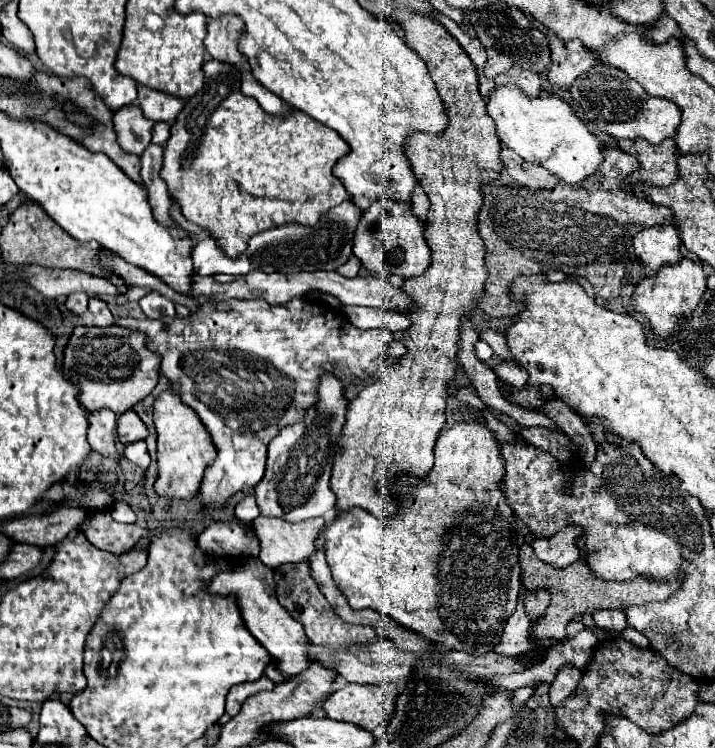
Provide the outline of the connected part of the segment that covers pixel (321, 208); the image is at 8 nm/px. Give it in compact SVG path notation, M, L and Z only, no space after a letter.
M206 61L202 71L202 91L188 99L170 129L172 135L164 147L164 167L160 177L168 185L170 199L180 205L182 215L190 223L206 229L224 255L238 259L254 235L286 223L306 227L316 225L324 213L340 205L344 199L350 199L342 181L332 173L336 159L348 153L348 143L344 143L334 129L322 127L302 111L294 109L288 117L266 115L256 99L240 93L240 73L236 67Z

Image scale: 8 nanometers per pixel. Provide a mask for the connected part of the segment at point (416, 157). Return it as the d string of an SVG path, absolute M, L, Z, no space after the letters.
M398 7L394 9L394 23L400 27L402 37L410 49L414 49L424 63L428 63L428 73L436 83L438 95L446 107L448 127L442 133L430 135L416 131L406 139L404 153L410 161L410 167L426 191L430 199L430 209L426 217L426 243L432 249L430 267L418 275L404 279L402 291L414 301L406 317L410 319L410 327L404 329L402 343L406 345L406 353L388 365L384 375L380 375L372 385L364 387L360 395L348 405L348 423L342 435L342 453L336 457L332 467L332 489L336 489L338 511L348 507L364 507L382 519L394 515L396 499L392 491L394 475L402 471L410 471L412 475L426 475L434 463L434 443L446 421L446 401L454 393L454 377L460 371L458 363L458 343L460 343L460 327L478 309L478 299L484 295L484 283L488 271L484 267L484 241L478 235L478 211L484 199L484 187L492 183L502 169L500 161L500 139L496 135L494 121L486 113L486 103L478 93L478 75L476 67L470 61L468 53L460 47L460 43L446 31L446 27L430 17L414 13L412 9Z

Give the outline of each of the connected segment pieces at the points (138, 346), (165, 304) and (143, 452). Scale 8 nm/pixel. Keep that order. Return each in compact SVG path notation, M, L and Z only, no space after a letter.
M118 325L110 327L76 327L68 339L68 349L64 349L64 359L60 371L68 375L76 385L80 385L80 405L88 409L90 413L100 409L110 409L116 415L132 409L136 403L140 403L144 397L152 393L152 389L158 385L158 371L160 371L160 355L150 353L144 345L144 333L124 329Z
M150 291L148 295L144 295L140 299L140 307L146 313L146 317L150 319L160 319L160 317L176 317L176 309L174 303L168 301L164 295Z
M144 441L124 445L124 457L130 459L134 465L144 467L144 469L150 465L150 455L148 455L148 449L146 449Z

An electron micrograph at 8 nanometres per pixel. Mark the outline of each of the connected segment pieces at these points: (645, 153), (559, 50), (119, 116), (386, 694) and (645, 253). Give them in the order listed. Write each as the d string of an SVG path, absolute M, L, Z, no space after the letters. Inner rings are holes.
M646 139L620 141L620 149L634 155L642 165L640 171L632 173L626 179L624 187L632 181L664 185L664 187L674 185L678 181L678 149L674 139L664 139L658 145L652 145Z
M536 23L536 27L540 27L540 31L544 31L550 37L550 49L552 49L552 69L548 73L548 81L552 85L560 85L560 87L570 87L572 81L588 71L588 67L596 65L598 59L594 59L594 55L582 47L580 41L560 41L556 37L552 37L552 33L548 29L544 29L540 23Z
M126 105L112 115L118 145L132 155L142 155L152 141L152 121L144 119L138 105Z
M346 683L342 689L334 691L322 703L326 717L336 721L352 721L362 723L368 731L376 731L386 721L392 719L396 711L398 685L362 685L362 683ZM344 693L356 693L344 695Z
M656 225L636 233L632 239L634 255L646 271L658 273L664 265L676 265L682 259L682 239L674 225Z

